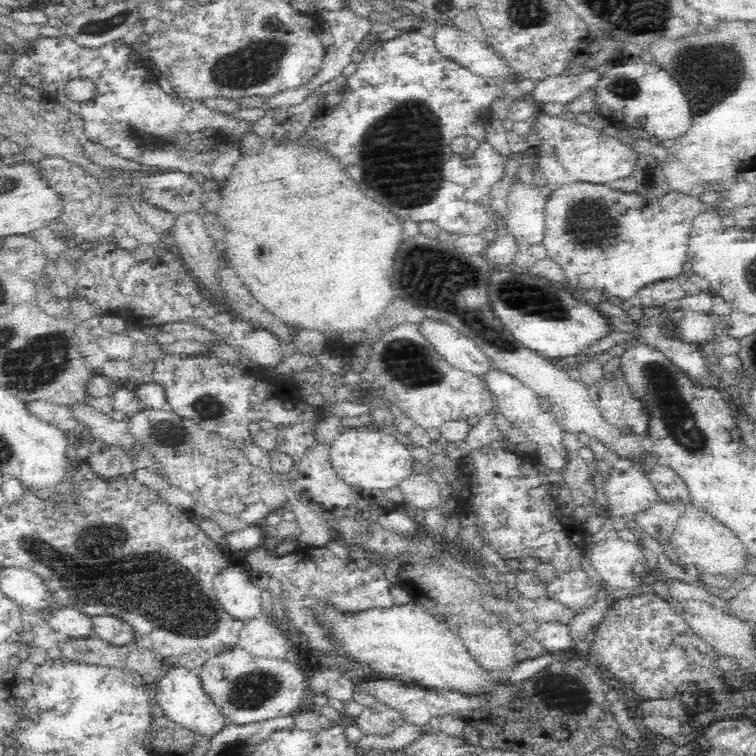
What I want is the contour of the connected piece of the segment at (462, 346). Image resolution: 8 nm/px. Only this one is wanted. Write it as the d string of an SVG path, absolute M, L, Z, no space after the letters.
M426 317L421 320L419 329L427 342L435 346L436 352L454 368L483 377L489 370L496 369L494 361L476 346L473 339L452 325Z

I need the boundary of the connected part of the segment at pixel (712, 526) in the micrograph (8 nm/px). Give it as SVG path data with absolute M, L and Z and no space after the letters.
M689 506L677 518L674 532L668 538L668 555L674 558L679 572L691 573L700 570L704 574L740 574L744 575L746 551L745 545L738 540L736 532L705 510Z

